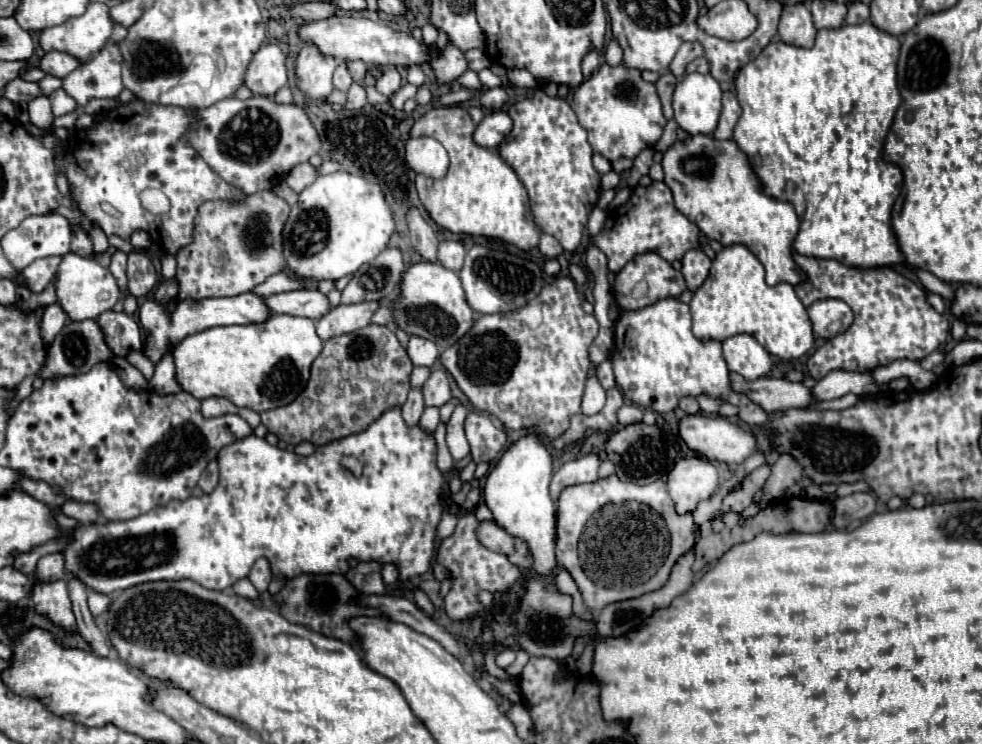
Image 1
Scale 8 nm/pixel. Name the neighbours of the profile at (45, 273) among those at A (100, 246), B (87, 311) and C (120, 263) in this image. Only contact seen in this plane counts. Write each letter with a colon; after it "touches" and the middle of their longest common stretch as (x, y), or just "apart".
A: apart
B: touches (57, 269)
C: apart

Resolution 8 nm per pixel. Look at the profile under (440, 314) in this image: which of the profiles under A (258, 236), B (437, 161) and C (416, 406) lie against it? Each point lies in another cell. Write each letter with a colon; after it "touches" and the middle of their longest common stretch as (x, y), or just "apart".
A: apart
B: apart
C: apart

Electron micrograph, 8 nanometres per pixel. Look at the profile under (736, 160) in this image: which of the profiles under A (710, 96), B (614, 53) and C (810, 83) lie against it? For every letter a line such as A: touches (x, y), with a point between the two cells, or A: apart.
A: touches (699, 134)
B: apart
C: touches (768, 194)

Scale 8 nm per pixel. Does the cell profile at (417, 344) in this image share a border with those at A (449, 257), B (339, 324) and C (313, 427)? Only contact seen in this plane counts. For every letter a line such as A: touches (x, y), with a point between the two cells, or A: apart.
A: apart
B: apart
C: touches (409, 358)

